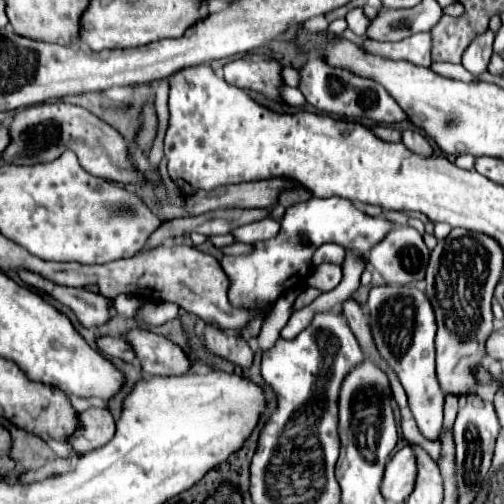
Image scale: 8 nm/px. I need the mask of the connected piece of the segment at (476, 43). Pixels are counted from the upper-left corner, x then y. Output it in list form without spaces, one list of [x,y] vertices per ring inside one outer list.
[[[486,29],[482,35],[478,35],[468,49],[462,55],[462,65],[472,73],[478,75],[482,71],[486,71],[488,63],[490,63],[490,55],[492,55],[492,43],[494,43],[494,31]]]

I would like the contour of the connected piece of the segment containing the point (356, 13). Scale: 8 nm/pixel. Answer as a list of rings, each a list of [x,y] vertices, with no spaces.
[[[354,7],[352,11],[348,11],[346,21],[348,21],[348,27],[356,35],[364,35],[366,33],[366,27],[370,27],[370,19],[364,15],[364,9],[362,7]]]

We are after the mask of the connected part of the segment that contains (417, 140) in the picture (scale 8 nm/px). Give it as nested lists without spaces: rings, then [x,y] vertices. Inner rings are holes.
[[[402,131],[402,143],[404,143],[410,151],[414,151],[414,153],[418,153],[418,155],[422,155],[422,157],[434,155],[434,149],[432,149],[432,145],[428,143],[428,139],[426,139],[424,135],[420,135],[418,131]]]

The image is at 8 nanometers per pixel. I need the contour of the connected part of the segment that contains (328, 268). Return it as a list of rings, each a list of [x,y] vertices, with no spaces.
[[[322,263],[318,267],[314,267],[310,279],[308,279],[308,285],[314,285],[314,287],[322,287],[324,291],[330,291],[334,289],[342,279],[342,267],[340,265],[334,265],[334,263]]]

